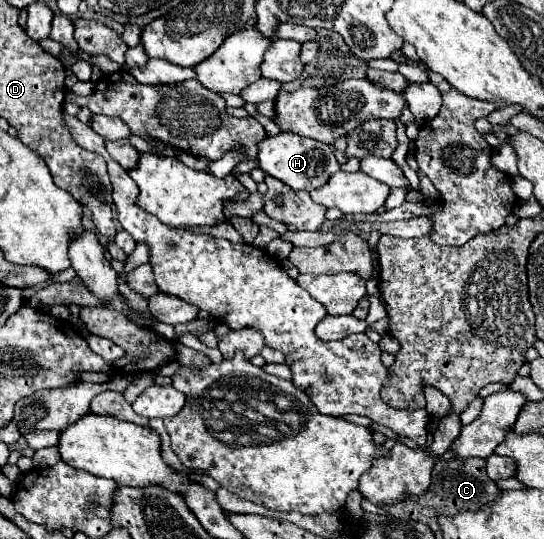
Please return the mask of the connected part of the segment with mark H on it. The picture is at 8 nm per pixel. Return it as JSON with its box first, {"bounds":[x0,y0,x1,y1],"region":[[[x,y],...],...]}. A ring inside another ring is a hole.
{"bounds":[257,131,341,191],"region":[[[281,131],[275,137],[265,137],[259,143],[257,161],[261,163],[261,169],[267,175],[281,179],[291,189],[303,189],[303,191],[313,191],[315,187],[323,187],[329,181],[329,177],[341,169],[341,165],[333,155],[331,145],[323,145],[321,141],[299,137],[297,133],[287,133],[287,131]]]}

